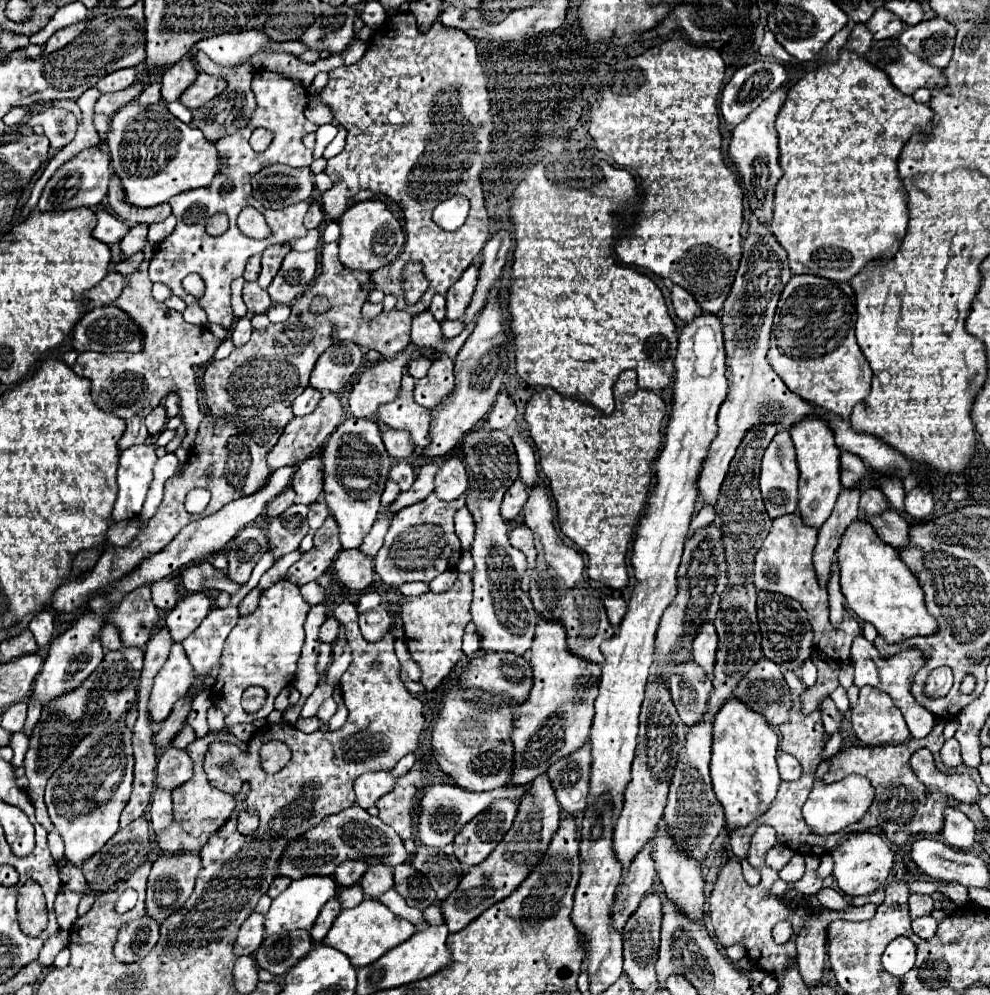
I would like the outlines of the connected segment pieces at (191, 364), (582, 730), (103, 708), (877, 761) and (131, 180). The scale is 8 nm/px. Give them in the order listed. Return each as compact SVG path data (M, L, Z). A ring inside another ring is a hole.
M147 244L143 250L145 258L139 264L137 272L127 278L127 284L121 296L115 300L115 306L127 312L141 330L143 336L143 350L137 354L99 354L99 352L83 352L79 354L77 362L73 364L73 372L81 378L89 378L93 382L91 396L95 404L111 412L127 422L127 430L119 440L119 450L125 450L135 444L143 444L147 438L145 430L145 416L163 402L163 398L171 392L179 394L183 422L187 426L187 436L183 438L183 448L191 450L193 436L197 434L199 422L203 420L203 412L197 404L197 382L193 368L205 366L215 356L221 340L215 338L207 328L193 326L183 320L183 316L175 310L169 310L165 304L159 304L151 296L151 280L147 276L149 260L153 258L153 246Z
M539 620L533 646L529 650L533 668L533 686L529 698L517 706L513 716L513 778L509 786L529 784L559 758L581 748L593 724L593 702L601 678L601 666L577 658L565 646L565 628L561 622Z
M121 648L117 652L107 652L103 662L97 666L97 670L85 682L81 682L77 690L71 690L69 694L61 694L61 698L55 698L53 702L49 702L49 706L43 706L41 718L33 728L33 734L29 736L29 750L25 754L25 776L29 778L27 794L35 806L37 822L45 830L53 828L53 824L49 822L47 806L43 802L45 782L69 756L75 742L79 742L85 734L89 734L91 726L107 720L117 722L127 714L129 706L137 700L141 668L143 668L141 648Z
M935 718L935 726L929 732L929 738L909 738L903 744L883 744L883 746L845 746L835 756L829 758L831 766L829 772L823 776L825 784L833 784L843 780L849 774L861 774L865 776L873 788L875 798L871 808L865 812L865 816L859 820L861 828L877 828L889 836L889 840L895 846L905 846L911 836L915 834L937 834L943 828L943 810L947 806L957 806L957 802L951 802L951 798L943 796L937 790L927 788L909 766L909 758L919 748L927 748L931 754L939 754L943 746L943 726L945 722L941 718Z
M139 102L125 104L111 118L107 146L111 150L111 168L121 180L125 200L137 208L151 208L175 194L207 186L219 172L215 144L205 140L201 130L177 120L165 102L153 106L141 106Z

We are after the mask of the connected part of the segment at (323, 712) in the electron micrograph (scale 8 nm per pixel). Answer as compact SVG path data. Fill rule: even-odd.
M327 698L321 706L319 706L319 710L317 710L317 718L323 722L323 724L327 724L329 722L329 718L335 714L335 710L337 710L337 704L335 704L335 700L333 698Z

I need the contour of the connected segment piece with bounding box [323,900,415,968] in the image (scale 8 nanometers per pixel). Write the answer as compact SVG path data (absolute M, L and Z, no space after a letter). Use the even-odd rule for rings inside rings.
M363 900L359 906L355 906L351 910L341 910L341 914L333 922L331 930L323 938L323 944L343 952L355 964L355 968L363 968L363 966L375 962L377 958L381 958L391 948L395 948L401 942L405 942L407 938L411 938L413 934L415 934L415 926L409 920L395 916L387 906L383 906L377 900Z

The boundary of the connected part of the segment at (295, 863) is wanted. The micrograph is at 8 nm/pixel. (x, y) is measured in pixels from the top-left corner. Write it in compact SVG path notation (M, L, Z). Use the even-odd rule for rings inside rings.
M351 806L335 816L323 818L323 822L319 822L315 828L307 830L299 840L291 842L285 848L285 854L281 854L279 874L291 880L299 880L311 874L333 876L335 868L345 860L361 860L369 866L387 864L395 868L407 862L407 852L403 848L403 840L387 824L383 824L377 816L371 816L367 810Z

